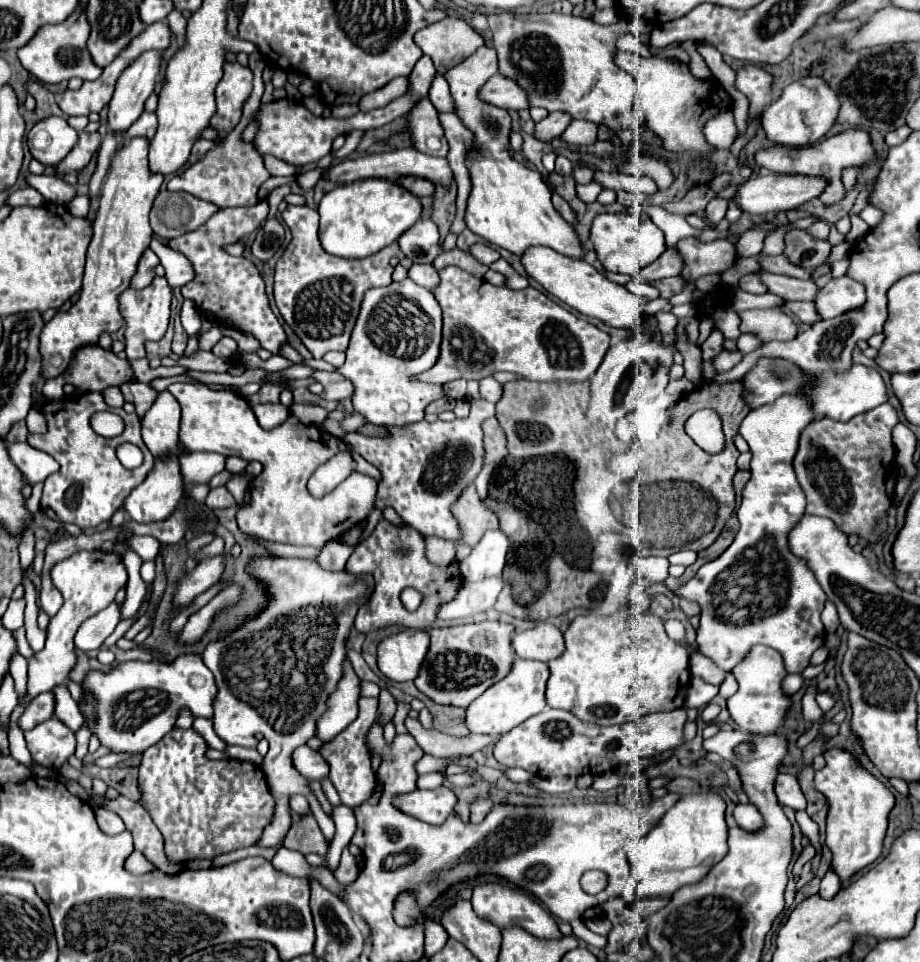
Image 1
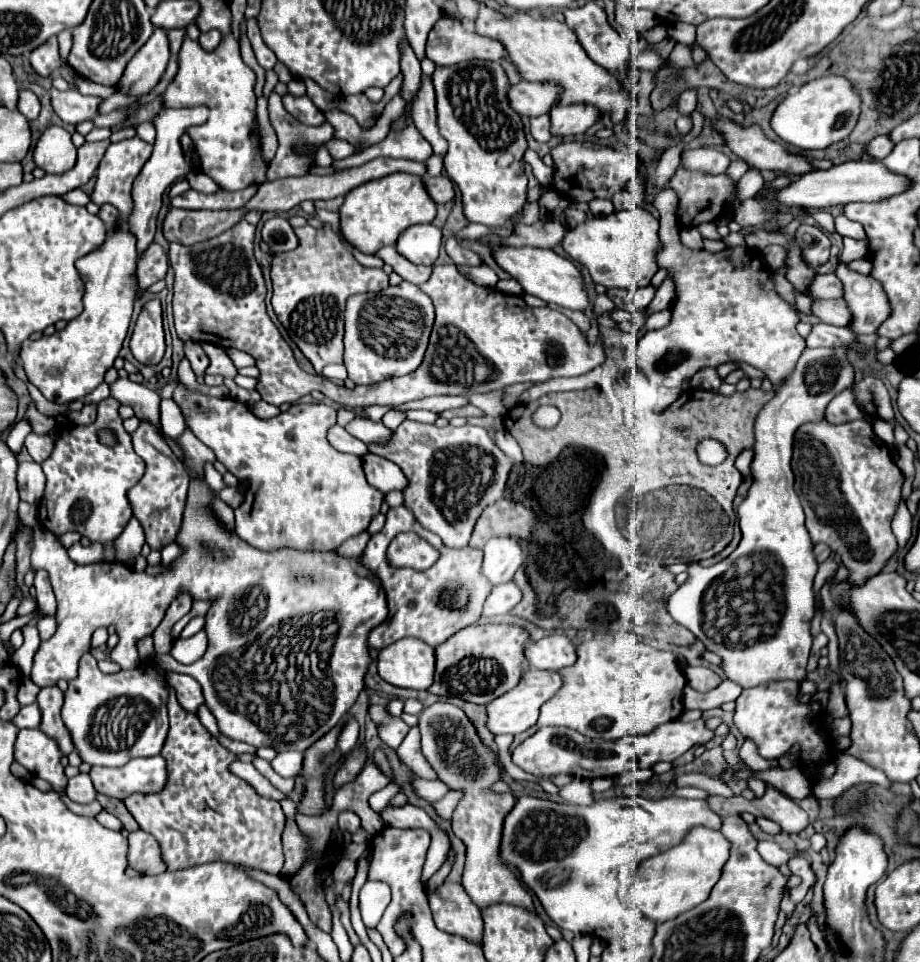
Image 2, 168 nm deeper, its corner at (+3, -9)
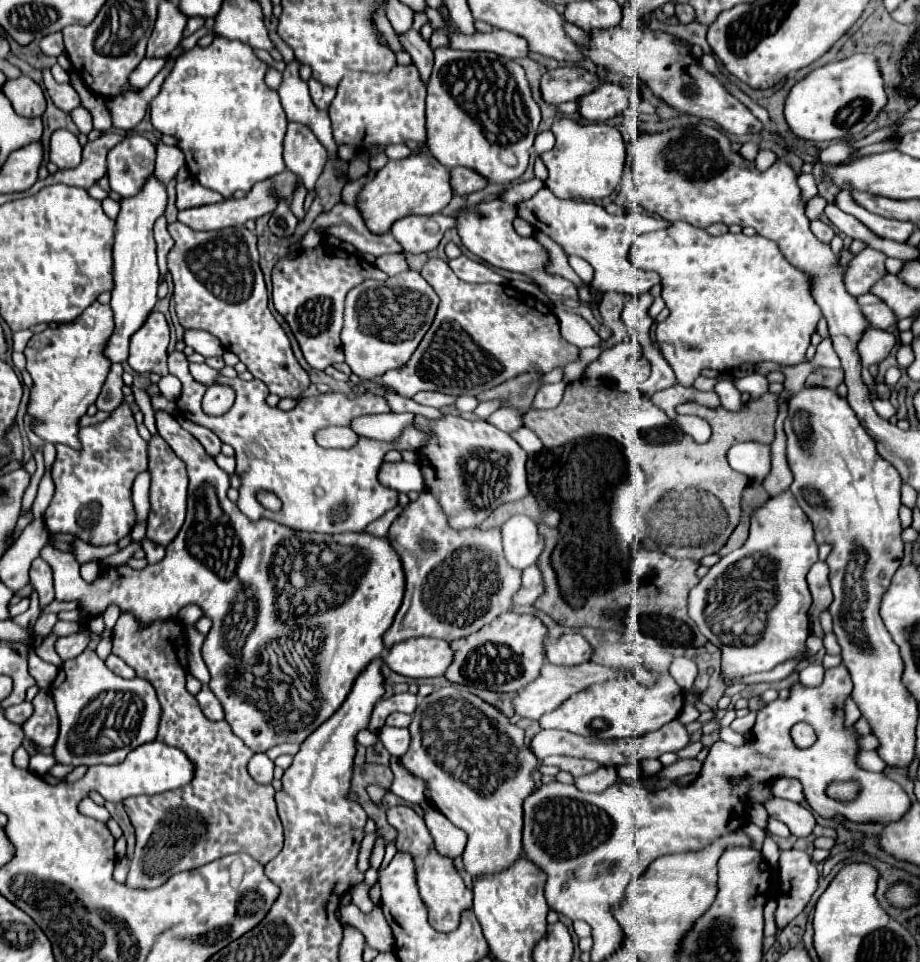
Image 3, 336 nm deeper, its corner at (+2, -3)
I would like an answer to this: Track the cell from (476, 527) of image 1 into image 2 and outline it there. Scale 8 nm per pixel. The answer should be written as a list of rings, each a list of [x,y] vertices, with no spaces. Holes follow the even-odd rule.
[[[497,501],[491,507],[487,507],[479,517],[469,545],[481,549],[491,537],[505,535],[529,539],[535,525],[537,515],[531,509],[525,509],[521,503],[515,501]]]

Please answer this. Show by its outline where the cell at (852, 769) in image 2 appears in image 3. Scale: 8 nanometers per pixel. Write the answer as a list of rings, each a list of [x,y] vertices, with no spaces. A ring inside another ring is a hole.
[[[870,751],[870,753],[858,753],[856,755],[856,763],[858,767],[866,769],[866,771],[874,771],[874,773],[882,773],[886,769],[884,761],[878,757],[876,751]]]

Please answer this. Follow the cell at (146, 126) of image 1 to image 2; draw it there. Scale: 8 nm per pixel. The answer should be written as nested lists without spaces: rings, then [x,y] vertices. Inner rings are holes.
[[[133,137],[129,141],[119,141],[119,143],[111,143],[109,149],[105,151],[101,163],[99,163],[99,169],[97,169],[97,183],[95,183],[95,191],[91,195],[91,201],[97,203],[97,205],[103,205],[103,203],[111,203],[115,205],[121,215],[125,217],[129,211],[131,211],[131,185],[135,181],[135,177],[139,175],[139,171],[143,169],[143,165],[147,163],[147,159],[151,157],[151,151],[153,151],[153,145],[149,143],[143,143],[141,139]]]

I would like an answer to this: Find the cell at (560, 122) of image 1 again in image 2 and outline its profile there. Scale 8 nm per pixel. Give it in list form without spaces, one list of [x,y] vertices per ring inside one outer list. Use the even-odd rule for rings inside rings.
[[[577,103],[577,105],[557,105],[551,111],[551,133],[559,137],[583,135],[591,125],[601,119],[595,107]]]

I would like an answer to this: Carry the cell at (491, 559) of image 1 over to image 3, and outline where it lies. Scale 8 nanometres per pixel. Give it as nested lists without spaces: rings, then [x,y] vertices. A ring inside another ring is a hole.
[[[514,515],[502,525],[502,547],[510,567],[524,569],[534,565],[544,549],[544,541],[530,517]]]

